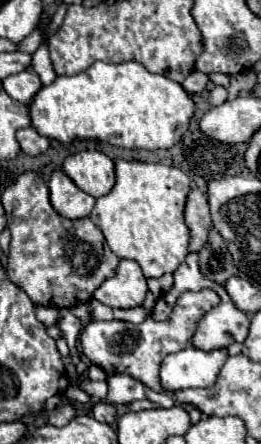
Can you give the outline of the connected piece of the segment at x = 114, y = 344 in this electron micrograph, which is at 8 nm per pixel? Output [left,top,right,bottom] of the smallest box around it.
[80,289,220,391]

